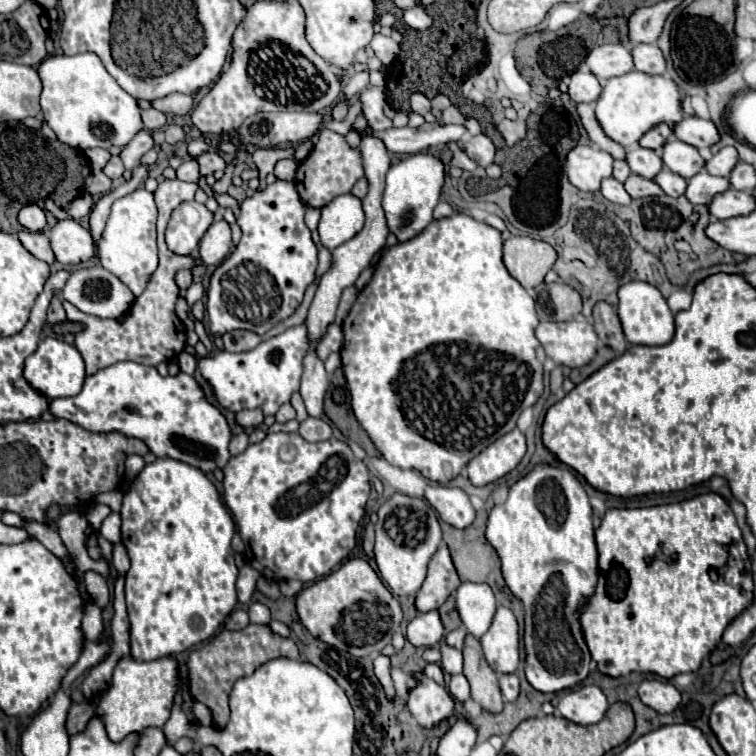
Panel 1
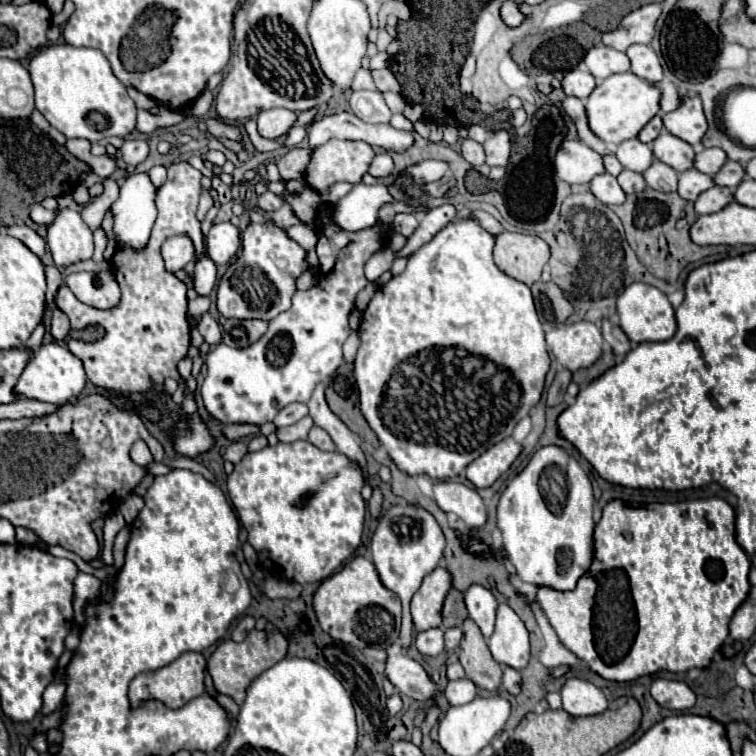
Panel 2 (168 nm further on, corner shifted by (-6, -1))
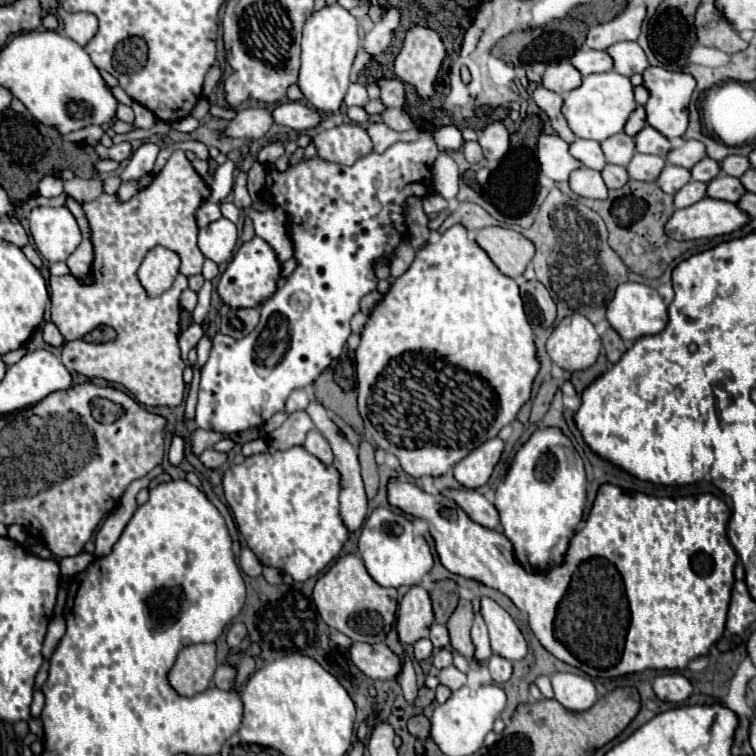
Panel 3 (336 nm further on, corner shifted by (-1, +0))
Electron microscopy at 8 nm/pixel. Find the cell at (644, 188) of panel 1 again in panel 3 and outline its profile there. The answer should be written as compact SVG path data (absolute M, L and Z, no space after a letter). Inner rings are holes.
M607 164L601 170L601 178L607 184L607 188L619 188L629 180L627 178L627 170L623 166L617 166L617 164Z

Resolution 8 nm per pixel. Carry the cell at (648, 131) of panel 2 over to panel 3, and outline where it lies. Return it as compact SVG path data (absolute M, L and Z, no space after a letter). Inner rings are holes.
M637 106L637 108L631 112L631 116L627 118L627 124L625 124L623 132L629 134L629 136L635 136L643 126L645 126L645 108L643 108L643 106Z

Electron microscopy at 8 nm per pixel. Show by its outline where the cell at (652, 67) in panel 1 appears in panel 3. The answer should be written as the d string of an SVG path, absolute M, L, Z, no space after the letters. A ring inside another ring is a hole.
M617 42L605 50L613 58L613 70L623 76L641 74L649 62L637 42Z

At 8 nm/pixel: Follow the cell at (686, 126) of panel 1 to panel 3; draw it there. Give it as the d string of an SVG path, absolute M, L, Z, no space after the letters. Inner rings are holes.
M649 66L647 70L643 70L643 86L649 90L649 100L645 104L647 124L651 124L667 138L679 138L687 130L689 122L687 106L695 90L695 78L687 72L671 72L661 66Z

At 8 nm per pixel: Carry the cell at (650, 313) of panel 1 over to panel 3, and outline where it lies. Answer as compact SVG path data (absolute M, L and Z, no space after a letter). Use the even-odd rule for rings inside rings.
M625 282L617 286L615 296L607 306L607 320L623 340L631 342L647 334L659 334L667 324L667 306L655 288L639 282Z

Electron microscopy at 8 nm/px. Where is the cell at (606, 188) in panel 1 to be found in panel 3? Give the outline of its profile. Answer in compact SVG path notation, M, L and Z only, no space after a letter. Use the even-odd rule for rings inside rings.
M577 168L569 176L569 188L583 198L607 198L607 186L601 178L601 172L591 168Z

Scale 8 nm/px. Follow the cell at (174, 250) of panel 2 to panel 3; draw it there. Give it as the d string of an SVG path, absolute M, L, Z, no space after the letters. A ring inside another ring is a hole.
M155 246L147 252L137 270L137 278L149 298L155 298L171 288L179 272L179 256L163 246Z

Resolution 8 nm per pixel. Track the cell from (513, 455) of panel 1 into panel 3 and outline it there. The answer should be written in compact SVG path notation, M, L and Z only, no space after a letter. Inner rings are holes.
M491 438L479 448L471 450L457 466L455 466L455 480L465 486L465 488L479 488L483 486L495 464L499 462L499 456L503 452L503 440L501 438Z

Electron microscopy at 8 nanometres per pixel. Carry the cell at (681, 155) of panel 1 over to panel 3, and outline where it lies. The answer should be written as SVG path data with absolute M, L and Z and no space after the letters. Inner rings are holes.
M649 124L635 134L635 150L637 152L645 152L645 154L667 154L667 150L671 150L669 140L659 134L655 128L651 128Z

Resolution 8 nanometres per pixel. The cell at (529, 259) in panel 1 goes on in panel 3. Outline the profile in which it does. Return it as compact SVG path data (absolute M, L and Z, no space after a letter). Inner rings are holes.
M501 226L481 228L475 236L475 242L487 252L493 264L509 278L521 276L535 254L535 246L531 240L527 240L523 234L515 230Z

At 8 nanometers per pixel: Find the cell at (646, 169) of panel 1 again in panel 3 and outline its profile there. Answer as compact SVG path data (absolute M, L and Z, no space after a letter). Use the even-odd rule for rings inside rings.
M623 132L609 136L607 140L601 142L601 150L605 154L605 160L611 164L627 166L631 160L631 154L635 154L635 140Z

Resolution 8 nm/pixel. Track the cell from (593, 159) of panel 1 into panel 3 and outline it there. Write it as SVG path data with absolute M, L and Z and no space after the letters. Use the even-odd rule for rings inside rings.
M541 134L537 138L537 162L541 172L551 180L567 180L571 170L581 168L581 162L575 162L575 158L571 158L567 142L555 134Z

